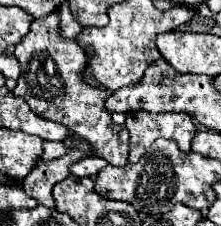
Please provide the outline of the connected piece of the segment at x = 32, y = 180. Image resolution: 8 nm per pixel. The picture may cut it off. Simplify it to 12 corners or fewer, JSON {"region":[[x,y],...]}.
{"region":[[77,139],[65,157],[37,161],[23,179],[25,193],[45,207],[55,207],[53,185],[87,155],[89,145]]}

